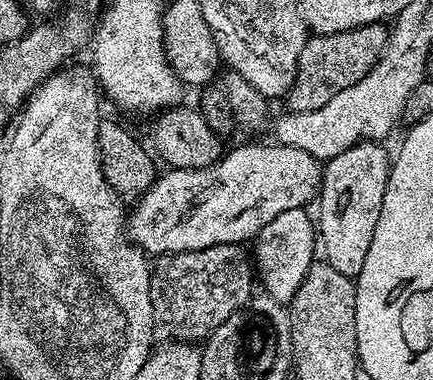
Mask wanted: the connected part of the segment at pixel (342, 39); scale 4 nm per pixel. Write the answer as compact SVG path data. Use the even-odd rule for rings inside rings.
M379 22L368 23L354 31L309 37L302 45L298 72L287 94L288 110L314 111L327 105L335 93L358 83L376 65L389 39L389 33L390 28L384 22Z

